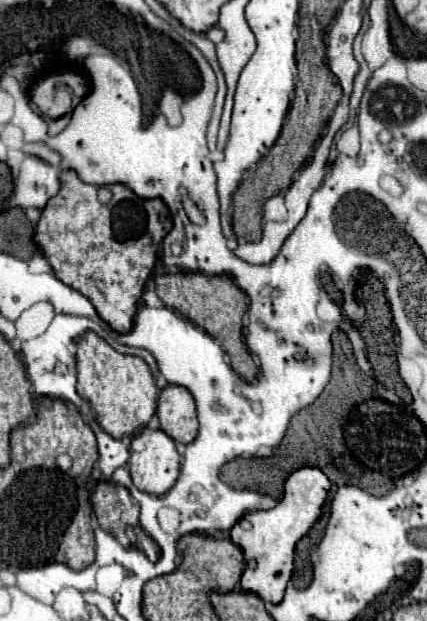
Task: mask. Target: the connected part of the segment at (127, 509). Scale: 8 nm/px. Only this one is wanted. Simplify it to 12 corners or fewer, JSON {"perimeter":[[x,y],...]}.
{"perimeter":[[98,482],[90,502],[102,530],[132,544],[138,504],[116,482]]}

